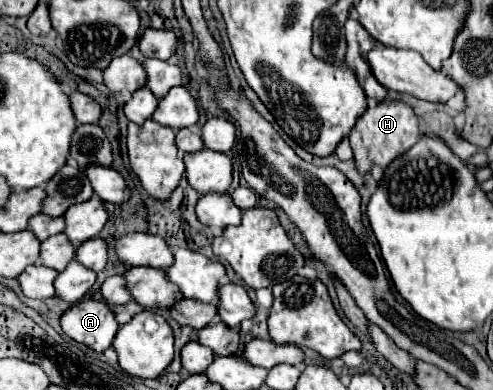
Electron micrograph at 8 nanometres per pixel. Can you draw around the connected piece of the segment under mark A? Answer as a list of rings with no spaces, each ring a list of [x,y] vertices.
[[[82,299],[62,315],[62,331],[94,351],[106,351],[118,331],[118,321],[104,301]]]

